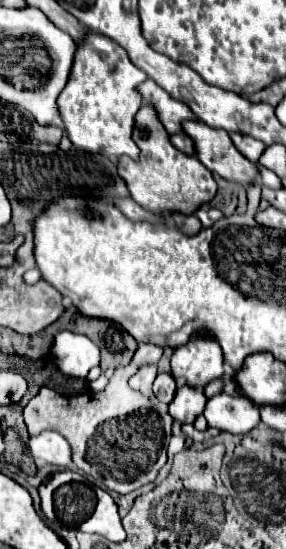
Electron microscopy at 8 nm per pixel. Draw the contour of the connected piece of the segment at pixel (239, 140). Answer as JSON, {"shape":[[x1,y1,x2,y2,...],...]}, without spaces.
{"shape":[[231,133,231,141,233,141,233,145,237,147,237,151,243,153,243,155,245,155,249,161,253,161,253,163,257,163,259,155,261,155,263,149,265,149,265,143,257,141,257,139,249,137,249,135,241,135,241,133]]}

